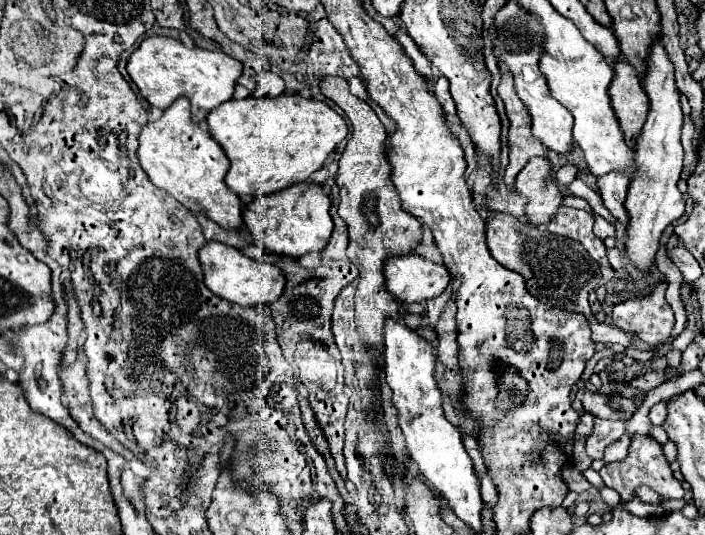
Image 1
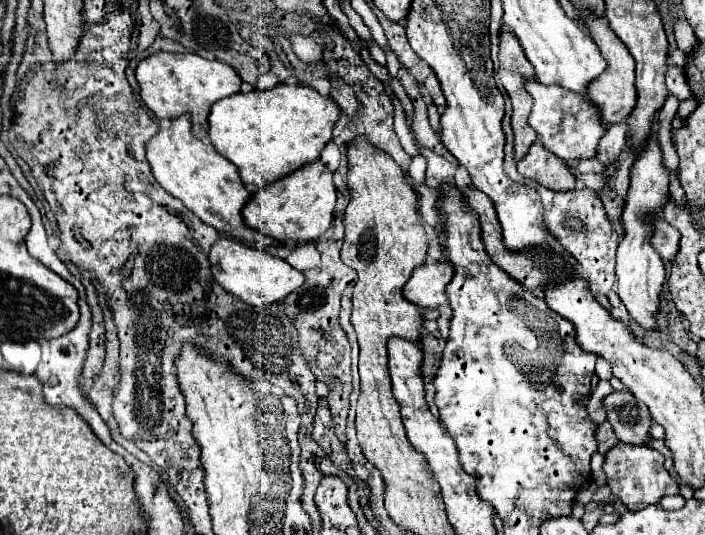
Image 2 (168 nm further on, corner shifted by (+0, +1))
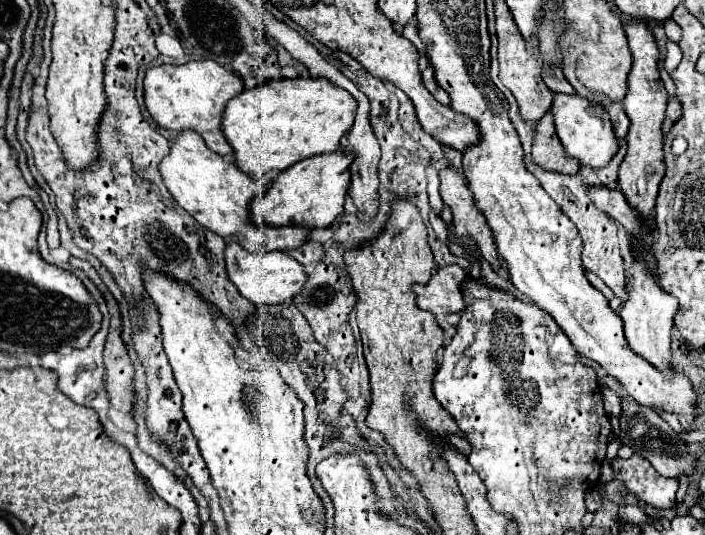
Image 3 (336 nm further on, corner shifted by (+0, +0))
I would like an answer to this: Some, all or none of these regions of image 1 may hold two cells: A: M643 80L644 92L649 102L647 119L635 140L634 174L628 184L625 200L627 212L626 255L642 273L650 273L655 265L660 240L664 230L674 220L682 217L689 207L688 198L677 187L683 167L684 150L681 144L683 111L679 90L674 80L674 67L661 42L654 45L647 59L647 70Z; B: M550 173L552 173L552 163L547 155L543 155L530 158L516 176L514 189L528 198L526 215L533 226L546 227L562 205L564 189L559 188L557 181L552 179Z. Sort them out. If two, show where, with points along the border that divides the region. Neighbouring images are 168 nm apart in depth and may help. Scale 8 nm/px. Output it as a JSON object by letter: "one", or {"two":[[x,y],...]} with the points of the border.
{"A":"one","B":"one"}

